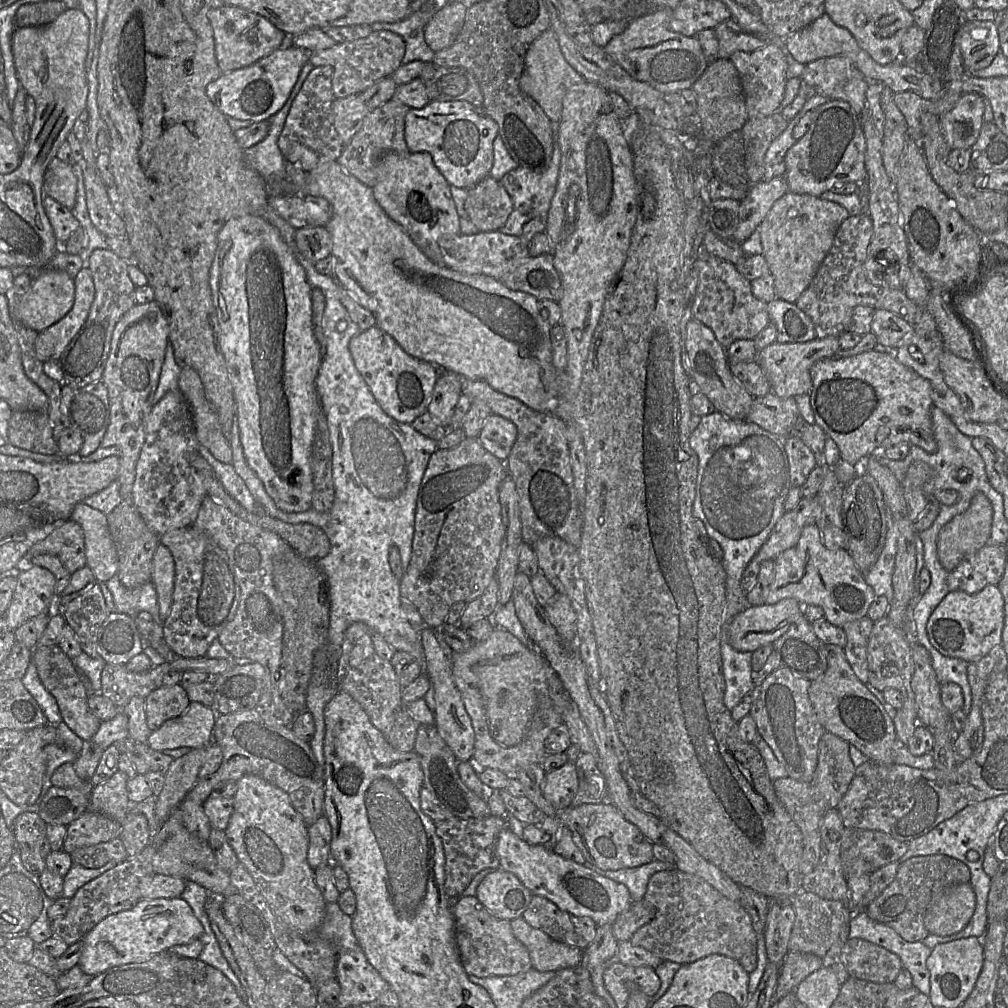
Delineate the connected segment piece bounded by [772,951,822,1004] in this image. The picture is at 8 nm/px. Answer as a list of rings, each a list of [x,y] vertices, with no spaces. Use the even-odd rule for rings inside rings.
[[[789,951],[779,971],[772,1004],[794,990],[802,980],[822,966],[822,958],[810,954]]]

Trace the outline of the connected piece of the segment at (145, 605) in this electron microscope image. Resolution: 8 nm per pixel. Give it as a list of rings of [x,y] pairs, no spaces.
[[[115,575],[105,582],[105,584],[112,593],[115,612],[136,617],[140,612],[145,611],[152,615],[153,620],[160,620],[161,622],[158,596],[152,581],[129,589]]]

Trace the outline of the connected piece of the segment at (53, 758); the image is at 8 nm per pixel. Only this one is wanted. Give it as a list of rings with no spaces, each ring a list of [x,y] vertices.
[[[64,721],[56,725],[56,728],[59,733],[59,743],[47,745],[44,748],[46,772],[43,778],[39,804],[47,790],[52,786],[50,779],[54,771],[64,763],[74,764],[87,743],[78,737]]]

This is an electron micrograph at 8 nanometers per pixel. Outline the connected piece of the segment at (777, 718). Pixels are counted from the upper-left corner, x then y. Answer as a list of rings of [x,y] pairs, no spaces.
[[[781,665],[769,674],[761,683],[754,685],[751,691],[751,708],[749,714],[756,723],[756,730],[771,748],[774,756],[785,768],[788,777],[798,781],[809,781],[817,765],[818,744],[826,732],[820,724],[809,699],[810,681],[792,673]]]

